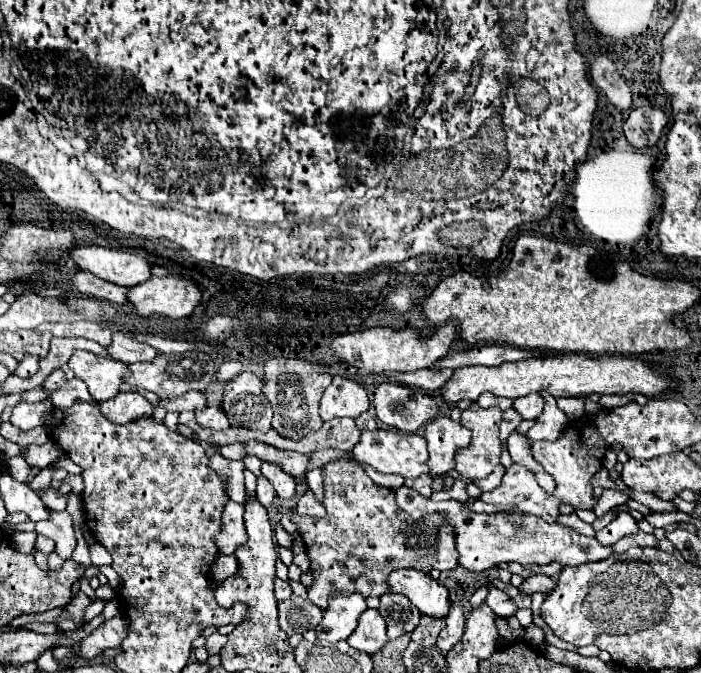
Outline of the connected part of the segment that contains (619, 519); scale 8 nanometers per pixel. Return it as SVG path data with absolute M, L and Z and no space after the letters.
M621 511L608 527L604 527L602 531L596 533L596 539L602 545L614 545L622 537L632 535L632 533L638 533L638 531L639 528L636 519L629 512Z

